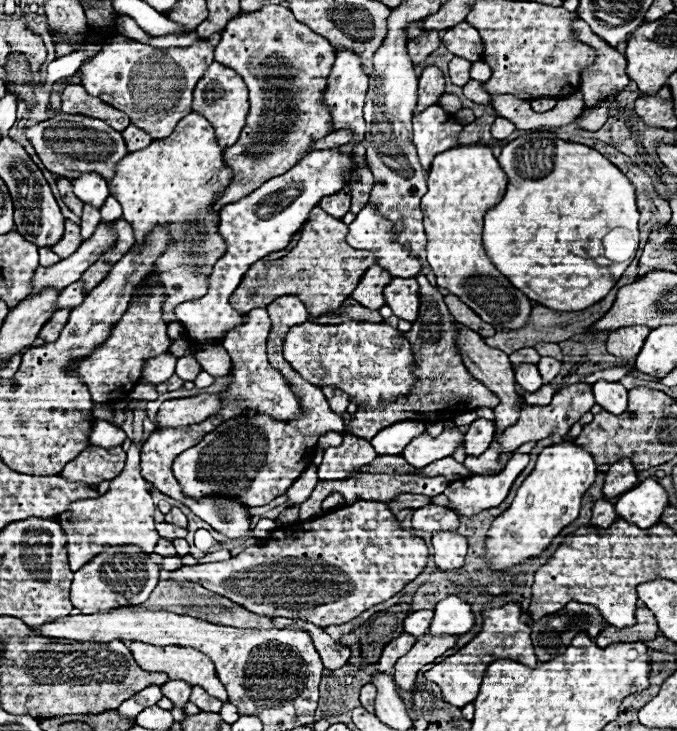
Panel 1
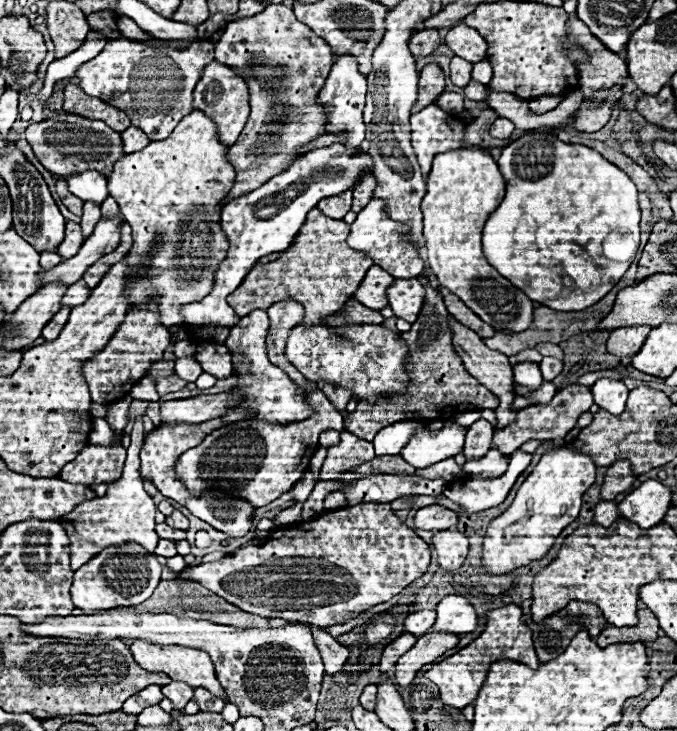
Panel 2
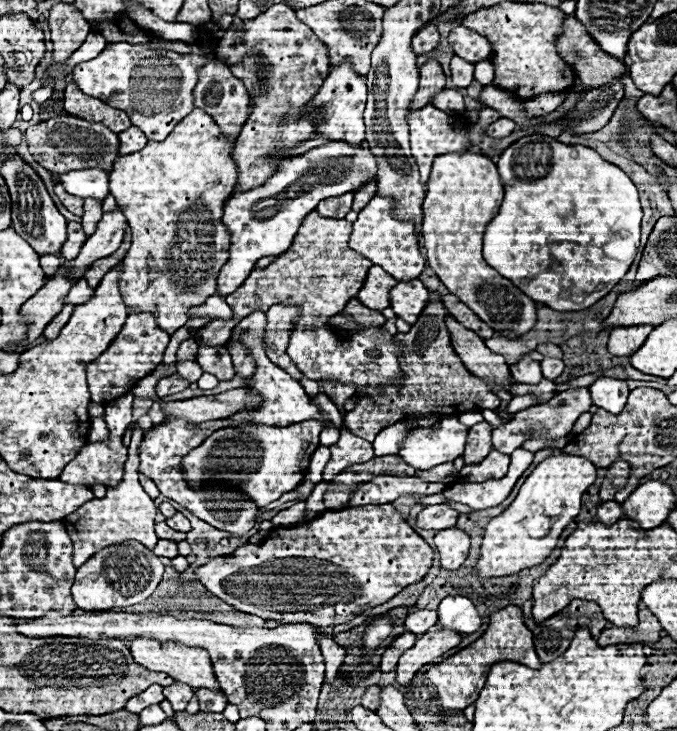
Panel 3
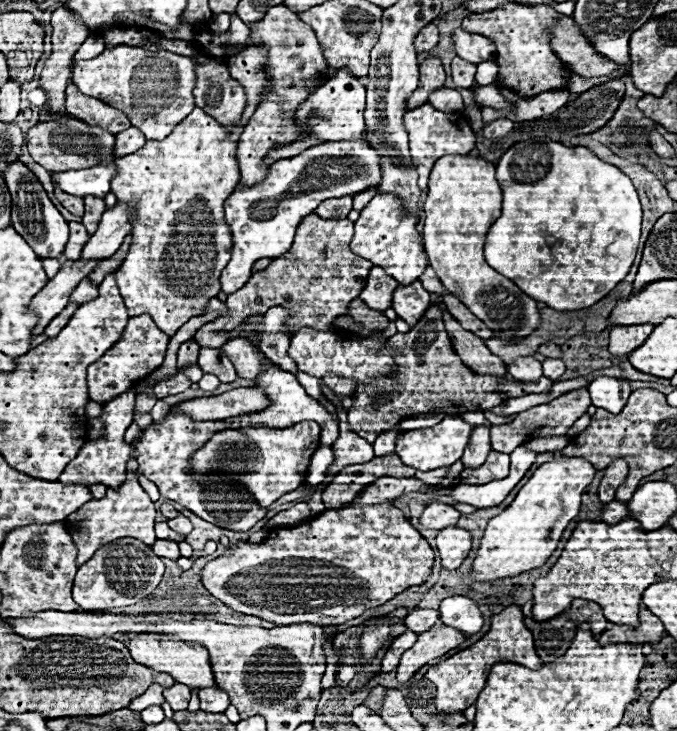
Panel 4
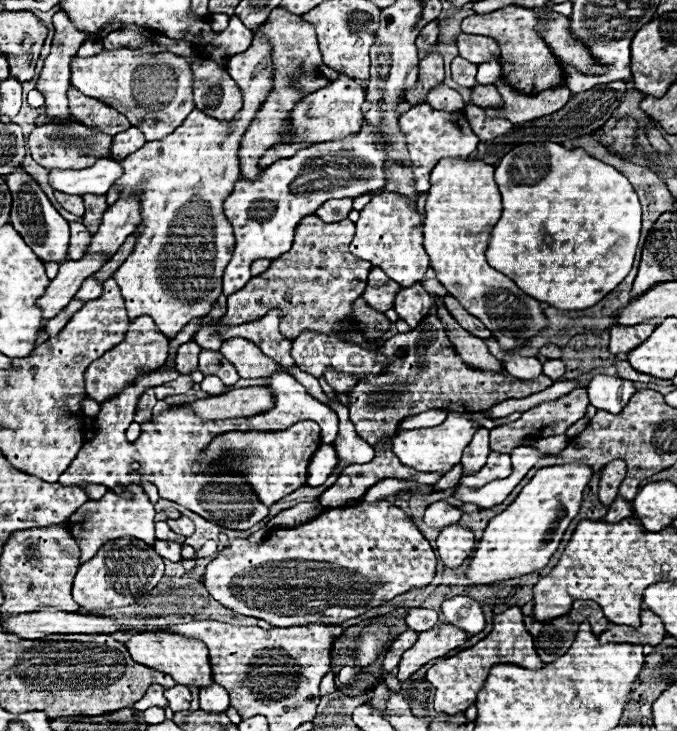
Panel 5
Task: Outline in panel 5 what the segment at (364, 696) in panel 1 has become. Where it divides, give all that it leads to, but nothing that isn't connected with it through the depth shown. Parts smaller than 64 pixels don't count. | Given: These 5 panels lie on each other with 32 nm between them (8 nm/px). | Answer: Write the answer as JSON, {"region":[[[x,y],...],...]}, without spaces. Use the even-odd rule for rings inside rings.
{"region":[[[378,684],[374,690],[372,690],[372,698],[370,698],[370,704],[376,706],[376,710],[384,712],[386,710],[386,702],[390,698],[390,690],[386,684]]]}

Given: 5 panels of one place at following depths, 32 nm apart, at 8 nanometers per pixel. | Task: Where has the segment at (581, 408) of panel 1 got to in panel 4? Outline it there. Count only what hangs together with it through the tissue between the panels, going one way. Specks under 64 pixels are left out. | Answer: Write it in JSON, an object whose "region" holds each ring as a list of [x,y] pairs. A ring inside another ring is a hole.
{"region":[[[578,388],[578,390],[572,390],[568,394],[558,396],[556,400],[552,400],[548,404],[540,404],[540,406],[534,406],[534,408],[530,408],[526,412],[520,412],[514,422],[502,424],[502,426],[492,426],[492,430],[490,430],[492,450],[502,452],[502,454],[510,454],[516,446],[524,444],[526,440],[532,440],[532,438],[550,438],[550,436],[564,436],[568,432],[568,428],[580,416],[586,414],[588,406],[590,406],[588,390],[586,388]]]}

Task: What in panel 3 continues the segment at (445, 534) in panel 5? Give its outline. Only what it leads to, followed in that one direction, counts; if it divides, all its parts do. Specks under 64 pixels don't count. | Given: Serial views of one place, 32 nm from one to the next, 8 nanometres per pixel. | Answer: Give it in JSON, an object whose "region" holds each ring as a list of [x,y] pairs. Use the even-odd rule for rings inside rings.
{"region":[[[450,528],[450,530],[440,530],[434,536],[434,544],[440,554],[442,568],[446,570],[458,570],[462,562],[468,556],[470,550],[470,536],[464,530]]]}

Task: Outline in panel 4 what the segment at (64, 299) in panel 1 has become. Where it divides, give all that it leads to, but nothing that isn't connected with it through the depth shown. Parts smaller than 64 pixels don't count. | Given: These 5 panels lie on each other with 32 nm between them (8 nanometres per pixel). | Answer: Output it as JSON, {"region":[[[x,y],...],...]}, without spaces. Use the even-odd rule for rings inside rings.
{"region":[[[84,278],[84,280],[78,284],[78,288],[72,292],[70,302],[80,302],[80,304],[84,304],[84,302],[90,302],[92,298],[96,298],[96,296],[98,296],[98,284],[92,284],[88,278]]]}

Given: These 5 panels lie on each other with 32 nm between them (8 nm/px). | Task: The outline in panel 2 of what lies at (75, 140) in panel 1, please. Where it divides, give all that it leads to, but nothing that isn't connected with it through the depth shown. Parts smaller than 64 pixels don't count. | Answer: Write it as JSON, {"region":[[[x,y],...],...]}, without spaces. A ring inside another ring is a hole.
{"region":[[[58,114],[50,120],[32,124],[26,128],[24,136],[32,146],[32,152],[40,160],[40,164],[52,174],[60,176],[80,170],[100,170],[102,174],[110,176],[116,158],[124,156],[120,134],[108,130],[104,122],[92,122],[88,118],[80,118],[74,114]]]}

